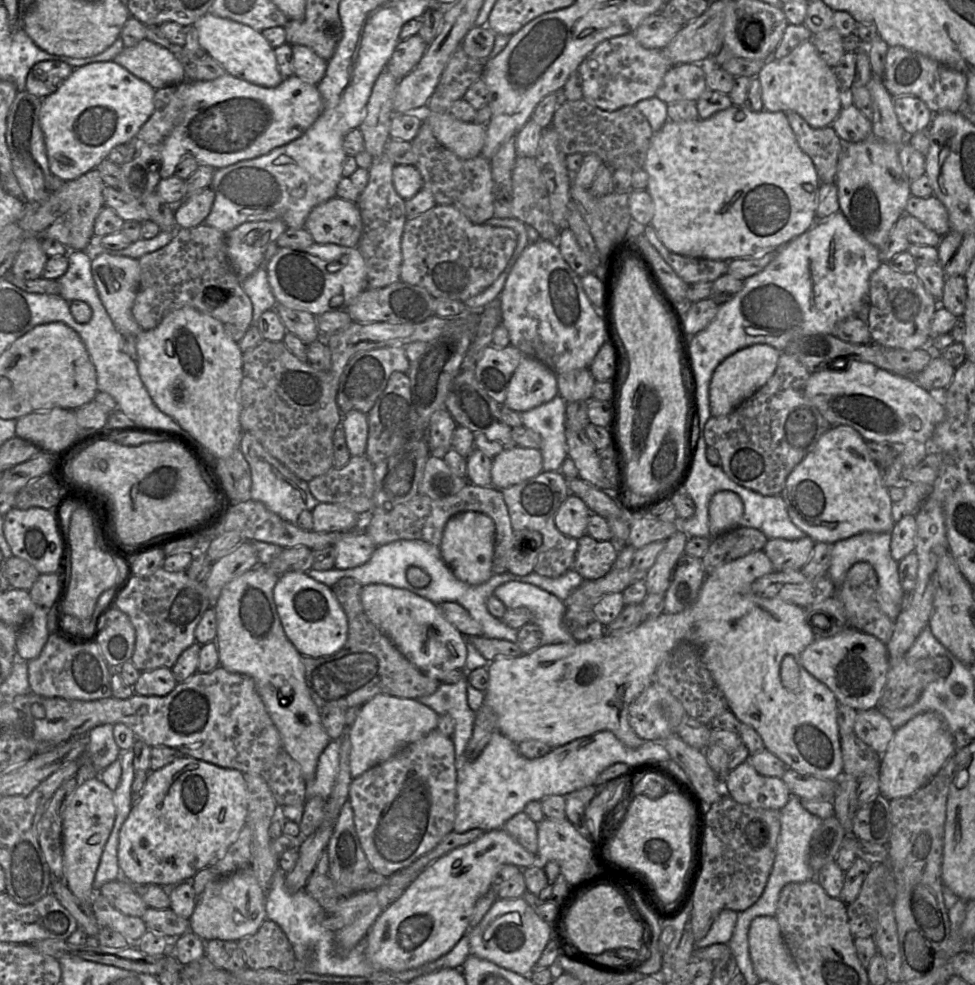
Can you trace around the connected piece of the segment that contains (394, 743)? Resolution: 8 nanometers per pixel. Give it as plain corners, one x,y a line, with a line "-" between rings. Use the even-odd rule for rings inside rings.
377,694
360,706
354,722
346,731
351,743
349,756
352,779
385,762
406,745
419,740
438,725
439,715
416,699

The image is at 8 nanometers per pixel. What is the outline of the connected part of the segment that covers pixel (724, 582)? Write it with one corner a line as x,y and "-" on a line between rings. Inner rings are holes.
755,551
706,575
696,601
680,613
662,613
657,618
642,621
632,630
606,633
596,640
576,644
545,644
520,657
490,661
484,704
494,711
498,730
515,744
538,740
556,748
607,730
622,744
635,749
645,741
636,735
629,724
629,706
654,682
655,671
667,654
678,643
687,641
700,648
702,661
724,695
728,709
740,722
751,726
759,734
767,750
800,774
838,781
843,773
837,723
838,701
825,684
800,664
799,659
804,649
816,638
807,622
806,609
751,592
755,580
773,571
773,564
765,552
-
786,655
793,656
799,668
799,687
794,691
784,688
780,679
780,664

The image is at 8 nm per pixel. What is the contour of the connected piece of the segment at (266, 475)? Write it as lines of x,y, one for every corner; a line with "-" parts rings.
242,433
239,449
251,470
251,499
263,503
271,512
292,524
297,523
303,510
312,511
318,505
319,502
309,490
308,482
298,478
271,456
250,433

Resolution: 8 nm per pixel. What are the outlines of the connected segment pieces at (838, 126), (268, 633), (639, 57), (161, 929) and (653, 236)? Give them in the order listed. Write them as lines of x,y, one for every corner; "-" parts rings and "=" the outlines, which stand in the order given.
849,101
831,126
844,144
860,142
872,135
871,121
=
258,565
227,583
214,607
217,619
214,641
218,648
220,666
231,673
246,675
254,680
256,691
280,734
283,750
300,765
307,781
314,776
319,756
331,738
322,725
320,709
312,700
306,685
302,655
287,638
277,613
273,590
278,579
264,565
=
633,33
606,39
578,66
582,77
582,99
603,111
635,106
641,100
656,96
661,81
671,67
661,49
644,48
=
148,907
141,919
147,929
165,936
170,941
189,931
189,919
178,916
173,910
=
650,224
645,225
643,235
688,285
697,282
714,282
727,273
729,261
693,258
671,252
660,241
655,229

